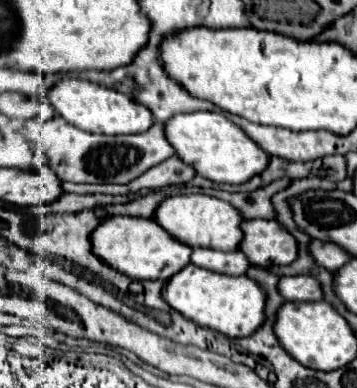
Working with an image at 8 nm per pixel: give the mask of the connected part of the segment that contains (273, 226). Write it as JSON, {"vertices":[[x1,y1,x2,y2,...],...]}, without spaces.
{"vertices":[[245,220,243,222,243,242,239,246,241,252,247,254,249,262,255,266,279,266,279,264,291,264,293,260,297,260,297,240,277,222,277,220]]}

